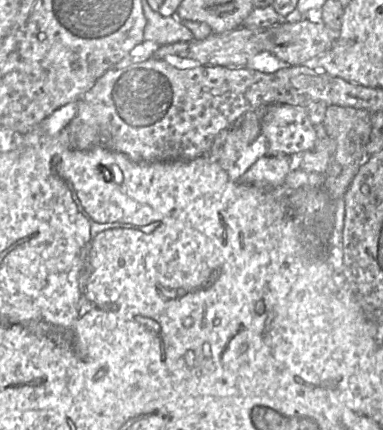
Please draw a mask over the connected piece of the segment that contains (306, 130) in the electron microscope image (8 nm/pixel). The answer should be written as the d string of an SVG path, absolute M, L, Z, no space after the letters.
M286 104L266 107L261 135L267 141L267 155L298 156L311 150L318 136L306 108Z

